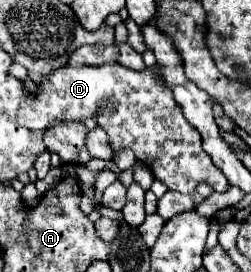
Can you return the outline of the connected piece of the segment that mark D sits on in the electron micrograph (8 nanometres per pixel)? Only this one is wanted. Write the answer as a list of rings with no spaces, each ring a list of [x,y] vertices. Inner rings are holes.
[[[120,63],[96,67],[64,65],[44,77],[32,99],[18,111],[18,123],[30,131],[46,131],[56,123],[84,121],[88,117],[96,119],[108,133],[114,153],[132,149],[136,159],[150,167],[154,177],[166,183],[168,189],[192,193],[200,183],[206,183],[218,193],[228,191],[228,179],[224,179],[224,173],[202,149],[200,133],[186,121],[172,91],[168,91],[162,77],[156,77],[152,69],[132,71]]]

